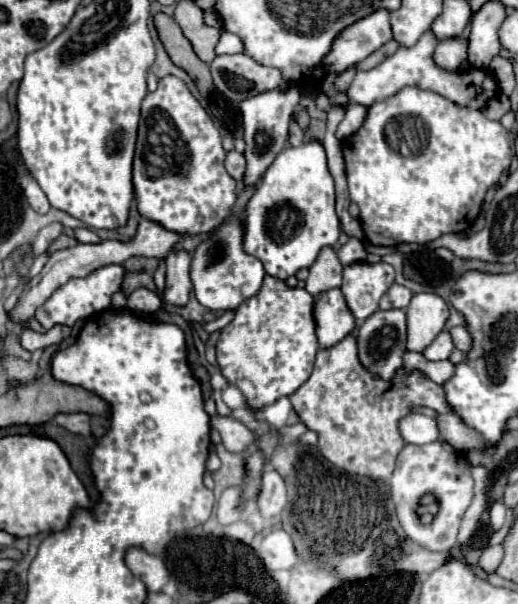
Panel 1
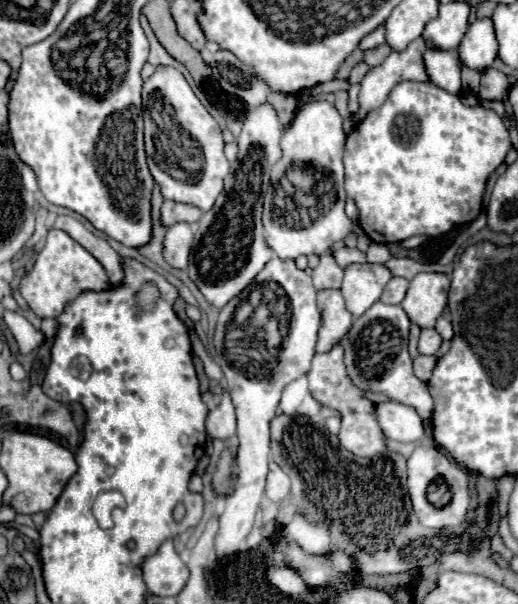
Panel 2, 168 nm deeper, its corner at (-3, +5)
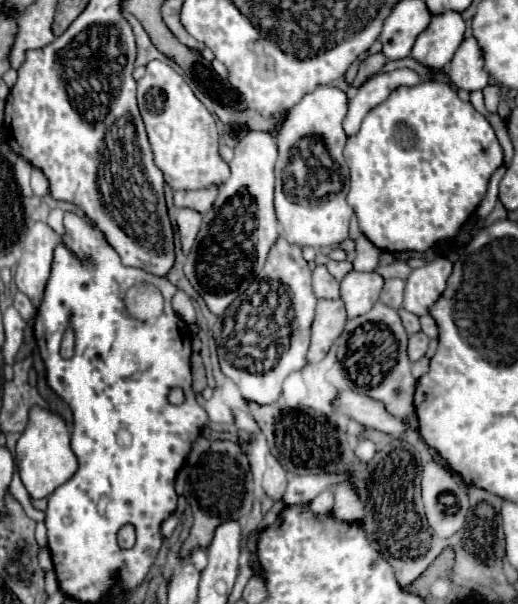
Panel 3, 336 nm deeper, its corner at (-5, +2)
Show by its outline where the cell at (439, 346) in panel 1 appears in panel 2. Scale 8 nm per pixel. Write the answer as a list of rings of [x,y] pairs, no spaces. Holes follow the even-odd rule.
[[[422,329],[420,333],[420,341],[418,341],[418,353],[422,355],[434,355],[440,347],[442,339],[434,329]]]

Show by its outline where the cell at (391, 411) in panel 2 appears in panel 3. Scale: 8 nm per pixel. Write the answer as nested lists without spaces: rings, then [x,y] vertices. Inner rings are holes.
[[[354,390],[340,392],[334,410],[344,414],[346,418],[352,418],[352,420],[364,424],[366,428],[384,432],[394,438],[402,438],[406,434],[406,430],[410,428],[406,420],[392,416],[382,402],[378,402],[370,396],[364,396],[364,394],[354,394]]]

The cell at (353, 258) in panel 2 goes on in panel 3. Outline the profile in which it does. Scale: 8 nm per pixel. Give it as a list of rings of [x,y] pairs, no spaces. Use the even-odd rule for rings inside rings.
[[[328,260],[328,270],[336,280],[342,280],[350,270],[352,270],[352,262],[344,260],[344,262],[336,262],[336,260]]]

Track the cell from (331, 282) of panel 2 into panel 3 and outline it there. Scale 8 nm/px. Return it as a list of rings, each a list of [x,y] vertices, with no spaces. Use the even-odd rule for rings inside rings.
[[[316,266],[312,280],[316,298],[340,298],[340,282],[328,272],[326,266]]]

